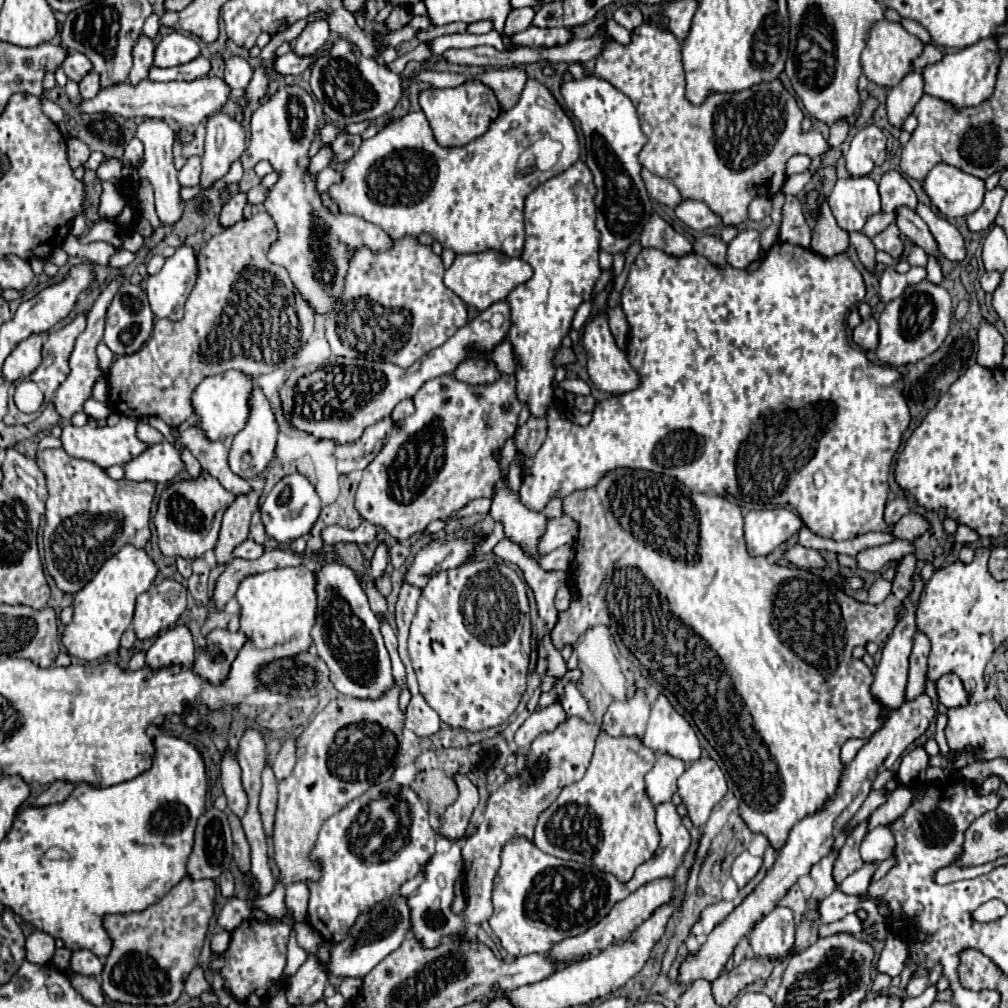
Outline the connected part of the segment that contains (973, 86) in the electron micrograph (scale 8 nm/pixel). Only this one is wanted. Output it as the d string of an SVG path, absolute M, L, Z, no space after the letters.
M998 37L980 39L978 43L960 49L956 53L946 53L938 63L924 67L924 93L944 99L954 107L974 107L988 99L996 85L996 75L1000 67L1000 49Z

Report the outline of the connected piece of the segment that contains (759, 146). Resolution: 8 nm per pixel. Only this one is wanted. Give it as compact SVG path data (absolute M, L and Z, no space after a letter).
M652 21L632 29L632 39L628 45L620 45L618 41L610 39L596 57L594 73L608 79L608 83L612 83L634 103L640 117L640 127L648 137L648 143L640 151L640 163L650 173L670 179L678 187L682 199L706 203L722 217L722 223L746 221L748 205L756 195L774 197L784 185L786 161L792 155L804 153L808 157L818 157L830 149L818 131L812 129L802 133L800 125L804 113L796 99L784 89L780 79L768 83L762 81L736 93L710 93L702 105L692 105L684 93L686 81L682 69L682 43L668 29L662 29Z

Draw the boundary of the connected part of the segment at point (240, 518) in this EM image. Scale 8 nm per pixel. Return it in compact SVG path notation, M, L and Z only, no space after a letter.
M250 489L244 495L236 495L234 503L224 511L220 537L218 537L218 543L214 547L218 563L228 563L228 559L232 559L234 547L248 539L250 517L252 517L254 509L258 507L260 495L262 493L256 489Z

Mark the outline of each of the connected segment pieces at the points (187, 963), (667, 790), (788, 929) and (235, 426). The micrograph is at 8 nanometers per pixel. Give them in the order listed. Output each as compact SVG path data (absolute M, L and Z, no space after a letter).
M184 877L158 903L140 913L106 915L102 919L112 939L112 951L102 971L102 991L120 1003L168 1005L184 991L188 973L196 967L208 921L214 913L216 883L212 879L194 881Z
M660 755L654 767L646 773L646 797L654 803L654 807L670 801L676 793L676 781L686 771L686 765L680 759L672 759L670 755Z
M776 907L758 921L750 933L750 947L756 957L780 959L794 947L794 917L788 907Z
M226 371L220 375L204 377L202 383L192 393L192 409L198 415L198 427L210 441L222 441L232 437L244 427L244 419L248 419L248 395L252 393L254 381L240 371Z

